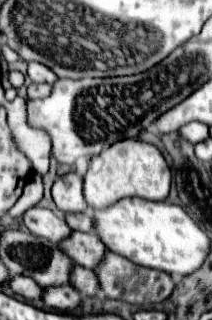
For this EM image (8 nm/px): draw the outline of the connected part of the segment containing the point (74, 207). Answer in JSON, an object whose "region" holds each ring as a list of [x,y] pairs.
{"region":[[[66,173],[54,181],[52,199],[62,213],[82,213],[88,209],[82,195],[82,177],[76,173]]]}

